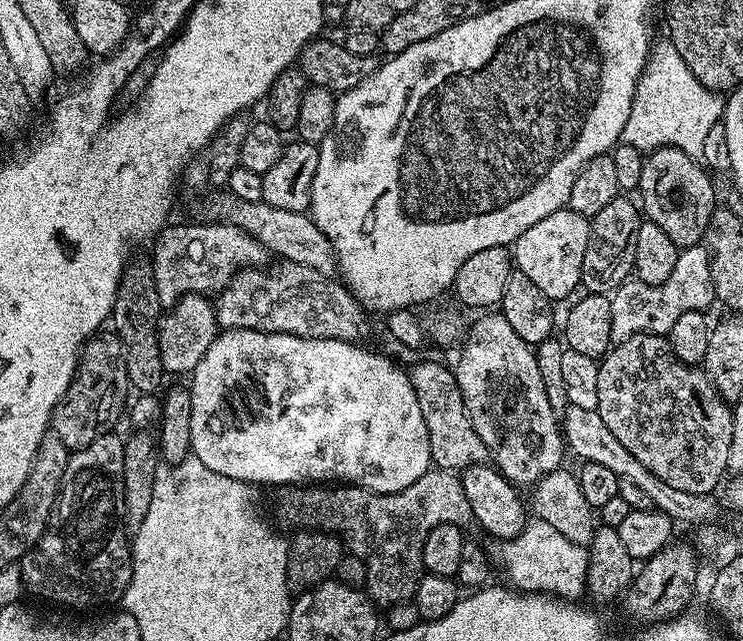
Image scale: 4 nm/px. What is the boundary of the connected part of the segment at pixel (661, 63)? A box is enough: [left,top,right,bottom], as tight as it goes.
[620,42,724,158]

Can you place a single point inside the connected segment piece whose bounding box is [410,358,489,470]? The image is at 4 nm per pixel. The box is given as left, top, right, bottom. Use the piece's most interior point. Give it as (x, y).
(454, 443)

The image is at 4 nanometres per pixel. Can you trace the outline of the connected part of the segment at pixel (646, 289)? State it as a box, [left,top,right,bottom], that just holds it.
[610,243,713,341]

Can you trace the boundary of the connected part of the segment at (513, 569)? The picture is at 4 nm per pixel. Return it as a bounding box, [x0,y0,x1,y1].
[499,518,589,601]

